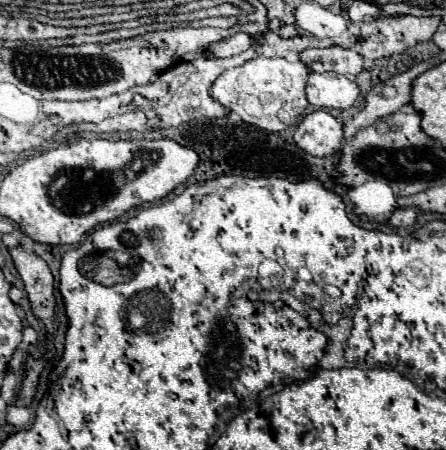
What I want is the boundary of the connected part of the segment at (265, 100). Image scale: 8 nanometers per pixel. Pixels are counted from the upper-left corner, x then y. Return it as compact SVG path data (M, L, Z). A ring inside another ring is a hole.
M258 56L244 62L238 68L226 70L212 86L212 96L228 110L242 116L244 122L260 126L270 132L282 132L284 128L298 122L298 118L308 108L306 82L310 68L302 62L290 62L286 58L266 58Z

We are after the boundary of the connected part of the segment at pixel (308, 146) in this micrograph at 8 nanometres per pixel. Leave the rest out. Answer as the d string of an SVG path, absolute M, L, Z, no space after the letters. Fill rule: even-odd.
M314 110L298 124L294 142L312 156L332 156L344 144L344 130L330 112Z

